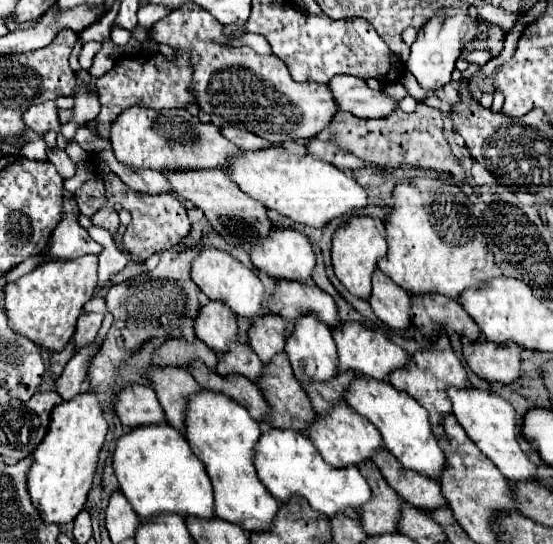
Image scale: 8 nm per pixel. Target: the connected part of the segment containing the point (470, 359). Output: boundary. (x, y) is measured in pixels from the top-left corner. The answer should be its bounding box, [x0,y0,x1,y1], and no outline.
[462,343,522,385]

